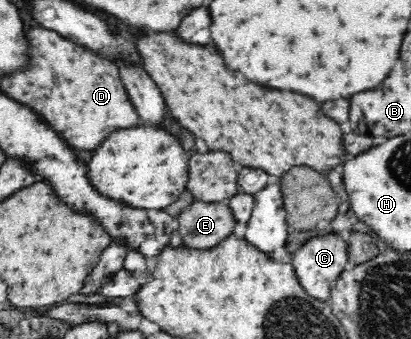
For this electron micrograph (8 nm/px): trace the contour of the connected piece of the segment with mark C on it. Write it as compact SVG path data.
M335 231L318 238L308 237L307 242L294 253L292 267L300 284L307 290L307 293L311 295L312 298L329 302L331 300L334 283L337 282L349 268L348 261L348 245L346 244L345 235Z

